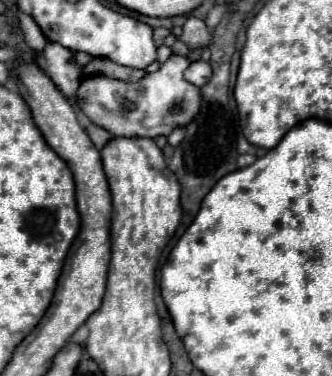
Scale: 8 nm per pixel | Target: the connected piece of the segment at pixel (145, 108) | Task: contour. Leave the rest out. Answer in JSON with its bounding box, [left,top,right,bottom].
[78,54,202,138]

